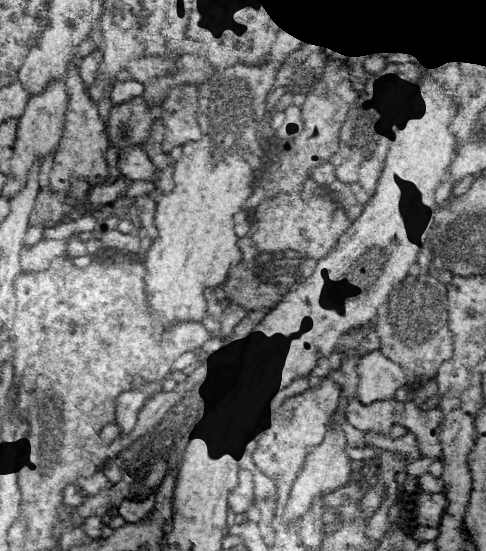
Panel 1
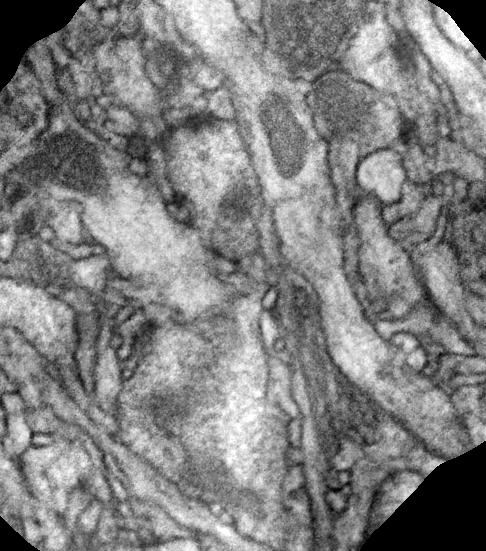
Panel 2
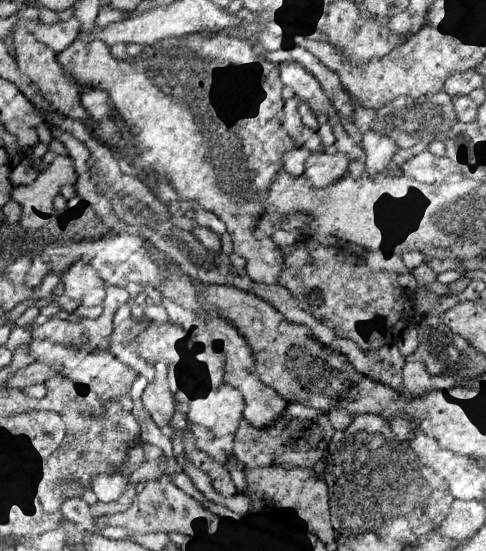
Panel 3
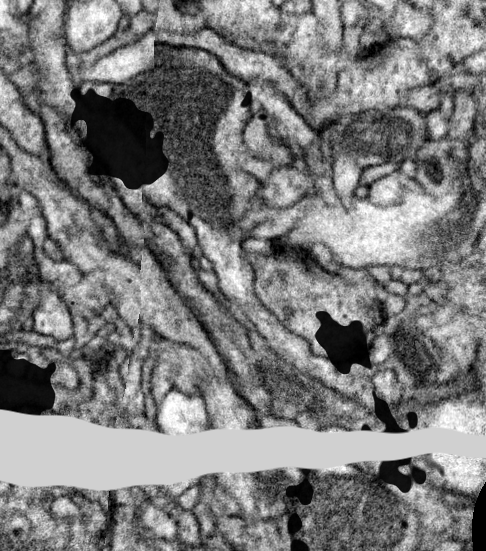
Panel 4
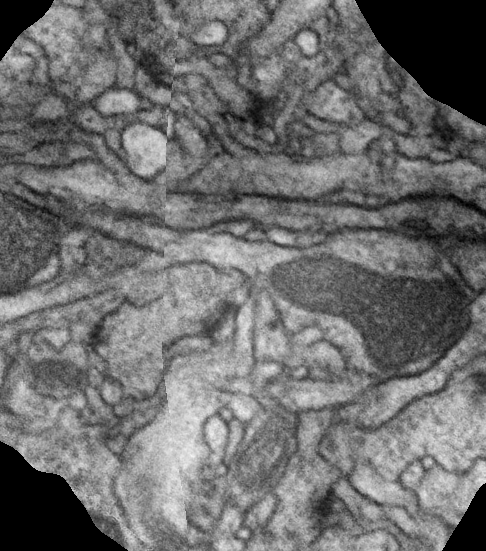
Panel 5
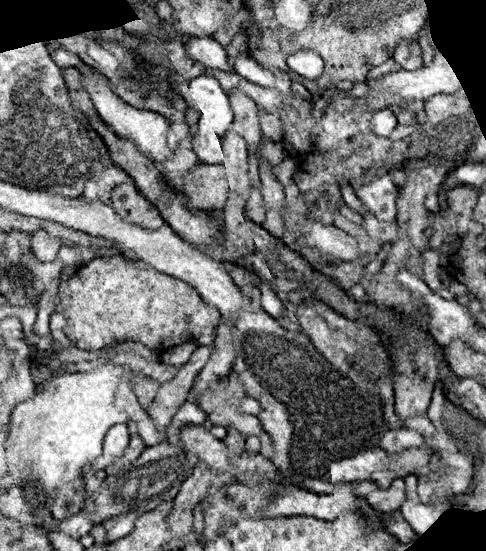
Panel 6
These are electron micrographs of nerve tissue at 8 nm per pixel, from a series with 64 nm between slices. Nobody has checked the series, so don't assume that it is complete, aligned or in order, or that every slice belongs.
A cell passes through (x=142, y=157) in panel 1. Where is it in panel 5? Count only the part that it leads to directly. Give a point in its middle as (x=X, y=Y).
(x=243, y=409)

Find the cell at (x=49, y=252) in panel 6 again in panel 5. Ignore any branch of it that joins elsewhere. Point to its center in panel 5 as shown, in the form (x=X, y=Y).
(x=57, y=337)

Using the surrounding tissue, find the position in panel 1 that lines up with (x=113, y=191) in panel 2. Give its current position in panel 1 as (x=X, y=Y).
(x=226, y=156)

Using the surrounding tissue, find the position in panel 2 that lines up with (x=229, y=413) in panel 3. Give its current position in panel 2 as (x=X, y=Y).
(x=377, y=165)

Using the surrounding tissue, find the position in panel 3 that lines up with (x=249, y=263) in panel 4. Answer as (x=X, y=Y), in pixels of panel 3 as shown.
(x=278, y=255)

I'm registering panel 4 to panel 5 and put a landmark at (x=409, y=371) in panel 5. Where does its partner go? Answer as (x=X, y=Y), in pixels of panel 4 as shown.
(x=216, y=65)

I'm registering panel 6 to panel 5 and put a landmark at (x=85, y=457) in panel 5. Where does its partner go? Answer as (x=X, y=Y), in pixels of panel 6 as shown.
(x=4, y=368)

